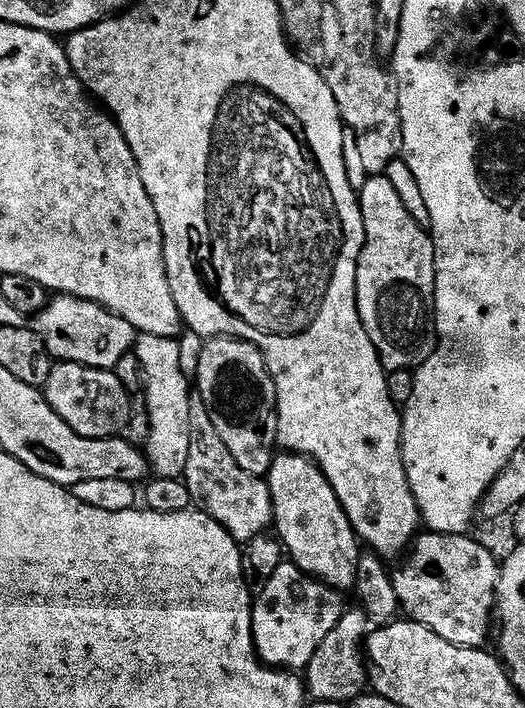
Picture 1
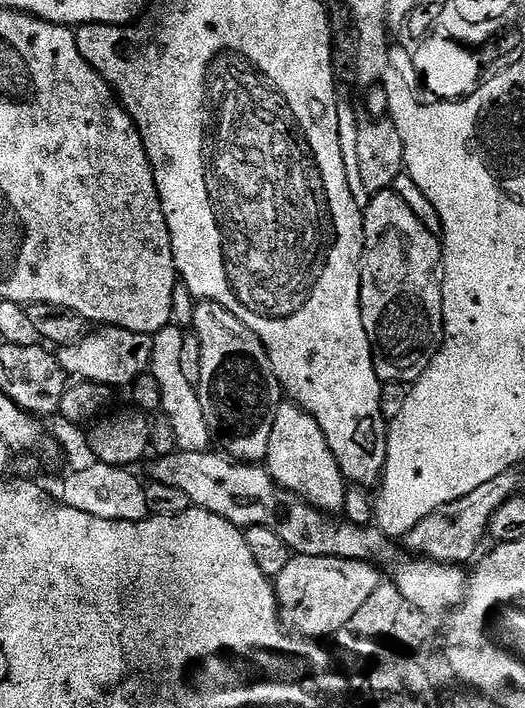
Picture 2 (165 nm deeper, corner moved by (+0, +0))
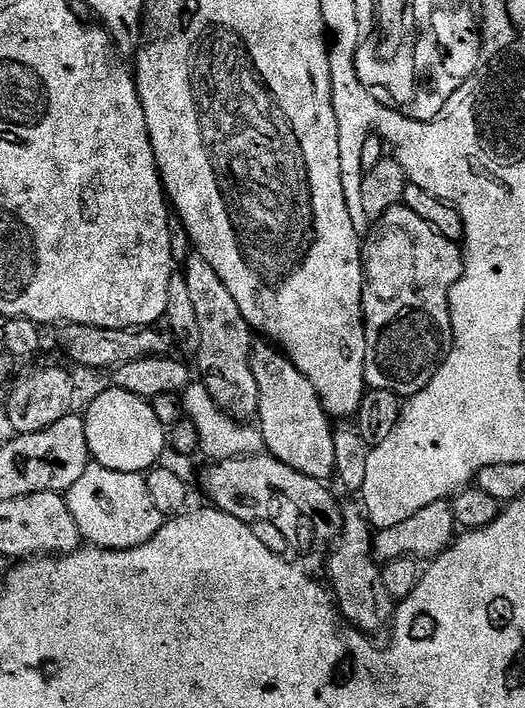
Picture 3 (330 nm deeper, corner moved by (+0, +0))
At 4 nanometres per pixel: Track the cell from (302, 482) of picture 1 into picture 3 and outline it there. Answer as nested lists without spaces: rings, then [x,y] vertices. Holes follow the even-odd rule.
[[[268,342],[253,343],[252,369],[254,378],[258,378],[258,427],[264,436],[265,449],[286,466],[310,478],[321,482],[331,481],[336,470],[332,437],[334,424],[324,411],[310,378],[306,378],[306,374],[302,374],[292,360]]]

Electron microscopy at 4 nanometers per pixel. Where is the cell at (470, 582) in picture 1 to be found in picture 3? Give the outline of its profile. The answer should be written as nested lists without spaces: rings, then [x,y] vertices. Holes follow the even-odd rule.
[[[271,454],[218,460],[211,467],[204,476],[204,488],[212,499],[209,501],[220,511],[245,522],[273,523],[282,530],[293,549],[327,549],[339,537],[342,511],[327,483],[286,466]]]

